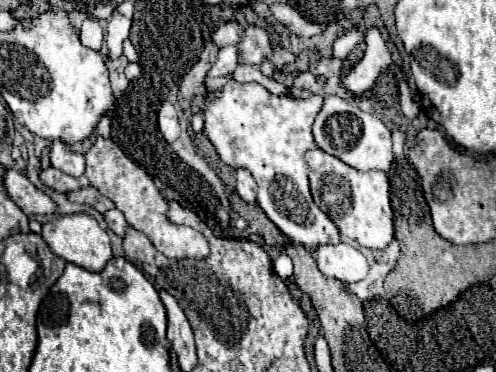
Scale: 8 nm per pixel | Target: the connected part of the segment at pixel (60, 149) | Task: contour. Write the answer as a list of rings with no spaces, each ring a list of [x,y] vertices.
[[[55,139],[51,143],[51,165],[61,169],[63,173],[69,173],[73,177],[83,175],[85,171],[85,159],[81,153],[73,151],[65,141]]]

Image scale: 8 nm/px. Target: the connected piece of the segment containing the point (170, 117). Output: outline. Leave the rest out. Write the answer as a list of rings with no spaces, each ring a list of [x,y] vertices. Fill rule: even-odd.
[[[165,101],[161,105],[161,109],[157,113],[157,123],[159,123],[159,131],[165,137],[165,141],[171,143],[179,137],[179,131],[181,131],[179,129],[179,113],[169,101]]]

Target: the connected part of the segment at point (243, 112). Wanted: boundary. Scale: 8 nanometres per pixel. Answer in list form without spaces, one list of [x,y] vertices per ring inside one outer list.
[[[233,79],[227,81],[223,91],[217,95],[217,99],[205,109],[205,135],[217,149],[223,163],[229,167],[245,167],[255,177],[259,191],[257,191],[257,203],[263,209],[263,213],[277,225],[277,229],[291,239],[297,245],[303,245],[309,251],[315,251],[321,245],[337,245],[341,243],[339,229],[335,223],[313,203],[309,193],[309,181],[307,181],[307,165],[303,161],[305,151],[315,149],[315,139],[311,133],[311,125],[319,113],[319,105],[323,105],[321,95],[313,95],[313,99],[295,99],[295,97],[277,97],[271,95],[265,87],[259,83],[237,83]]]

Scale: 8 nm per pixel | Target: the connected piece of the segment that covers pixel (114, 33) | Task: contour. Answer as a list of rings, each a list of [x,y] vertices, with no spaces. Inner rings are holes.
[[[115,11],[107,23],[107,35],[105,35],[107,49],[113,53],[121,53],[121,45],[129,37],[129,29],[131,29],[131,19]]]

